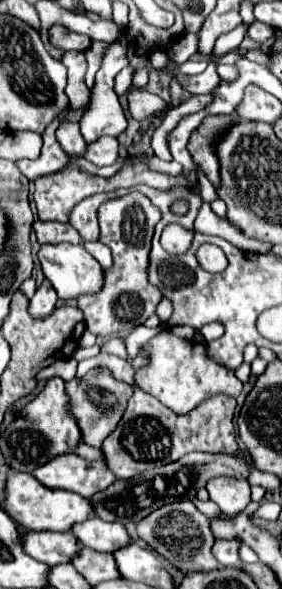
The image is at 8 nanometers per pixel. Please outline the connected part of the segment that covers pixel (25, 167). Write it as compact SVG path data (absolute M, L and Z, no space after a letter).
M66 107L54 122L46 128L44 132L44 146L42 146L42 152L40 152L40 158L36 160L18 160L16 166L20 168L20 172L28 178L28 180L36 180L38 176L48 176L48 174L56 174L60 170L64 170L66 166L70 166L70 158L66 156L66 152L58 146L58 140L54 136L60 120L64 120L66 117L66 112L68 111Z

